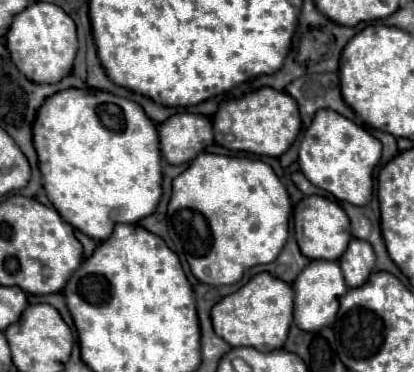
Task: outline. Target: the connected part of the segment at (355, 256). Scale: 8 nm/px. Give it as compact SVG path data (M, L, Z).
M350 239L346 251L338 259L348 287L360 287L374 271L374 249L362 239Z

